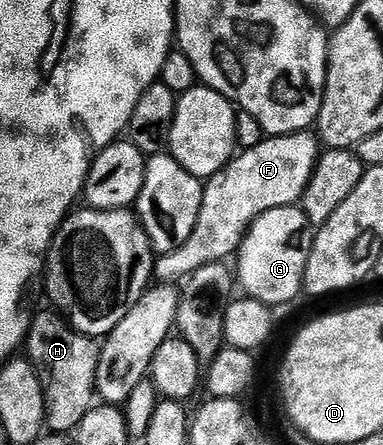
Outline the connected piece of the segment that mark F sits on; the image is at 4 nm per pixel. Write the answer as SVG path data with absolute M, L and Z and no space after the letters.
M295 135L264 138L260 144L233 156L218 175L207 181L194 234L190 234L190 238L182 241L173 252L155 261L155 279L160 282L183 281L202 266L227 261L227 256L235 257L252 229L253 220L266 214L266 210L299 205L308 183L312 181L318 159L318 152L312 149L311 142L300 139L304 138Z

